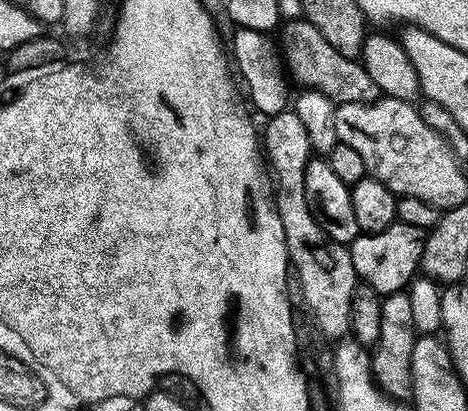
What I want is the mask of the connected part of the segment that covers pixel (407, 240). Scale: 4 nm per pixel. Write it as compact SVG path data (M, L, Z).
M395 222L379 232L361 233L348 247L359 281L372 286L379 297L384 297L409 289L422 267L425 241L426 232L423 229Z

